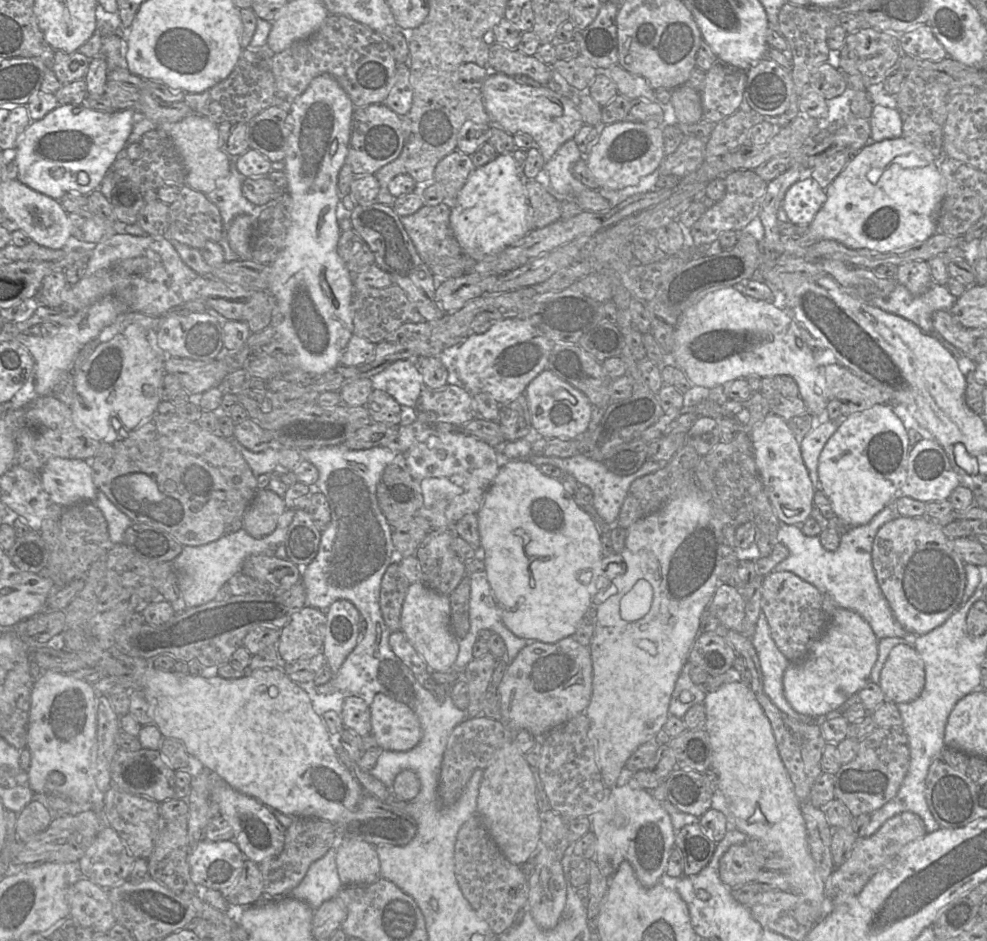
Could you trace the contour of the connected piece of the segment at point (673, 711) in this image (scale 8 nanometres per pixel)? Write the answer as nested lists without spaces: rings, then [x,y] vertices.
[[[686,661],[676,680],[669,704],[669,714],[683,718],[687,710],[695,704],[703,703],[707,691],[702,685],[693,683],[690,670],[693,663]]]

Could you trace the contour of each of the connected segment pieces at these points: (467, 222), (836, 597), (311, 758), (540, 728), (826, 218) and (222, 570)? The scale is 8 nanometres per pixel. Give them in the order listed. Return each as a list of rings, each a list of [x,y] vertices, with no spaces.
[[[498,154],[489,163],[474,168],[454,202],[451,202],[450,228],[463,253],[475,262],[498,254],[530,231],[526,190],[512,154]]]
[[[889,503],[869,523],[851,527],[841,535],[840,545],[835,551],[826,550],[819,536],[804,535],[801,525],[780,521],[777,541],[788,548],[789,556],[777,564],[773,571],[790,571],[829,595],[838,607],[857,612],[868,622],[878,639],[898,637],[914,641],[917,636],[911,635],[895,618],[878,584],[872,562],[872,546],[877,531],[896,516],[896,507]]]
[[[150,664],[144,675],[143,694],[150,705],[153,723],[159,728],[164,738],[181,741],[189,755],[197,758],[205,768],[215,772],[238,792],[255,798],[263,805],[273,807],[289,817],[317,818],[337,823],[356,811],[364,791],[363,788],[349,770],[339,762],[330,744],[330,733],[327,725],[314,711],[308,694],[295,682],[291,681],[282,669],[257,669],[242,678],[225,679],[220,676],[204,678],[191,674],[180,675],[159,670]]]
[[[567,636],[556,643],[534,641],[522,648],[508,664],[497,688],[502,724],[510,730],[527,730],[534,737],[543,737],[552,728],[585,713],[592,695],[592,658],[590,649],[574,637]]]
[[[904,137],[866,144],[825,189],[827,199],[809,225],[811,240],[835,240],[852,250],[888,253],[922,243],[938,231],[945,182],[931,152]]]
[[[285,509],[276,529],[266,537],[254,538],[244,529],[224,534],[219,539],[201,546],[183,546],[181,553],[171,562],[177,577],[178,588],[186,608],[203,605],[215,599],[220,588],[237,572],[242,570],[244,561],[252,555],[263,554],[270,545],[283,543],[295,509]]]

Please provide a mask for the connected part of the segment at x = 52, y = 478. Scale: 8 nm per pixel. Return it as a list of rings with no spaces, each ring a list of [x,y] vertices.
[[[53,457],[38,474],[45,491],[61,507],[95,500],[98,489],[89,460]]]

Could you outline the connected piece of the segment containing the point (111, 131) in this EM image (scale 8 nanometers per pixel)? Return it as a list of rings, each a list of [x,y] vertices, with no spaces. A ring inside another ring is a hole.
[[[59,104],[44,118],[31,121],[24,131],[16,149],[17,179],[29,188],[58,201],[68,192],[78,192],[87,196],[90,192],[100,187],[119,153],[127,146],[127,140],[138,117],[139,113],[131,109],[105,113],[87,108],[82,104]],[[79,172],[85,172],[88,175],[88,184],[80,185],[77,182]]]

